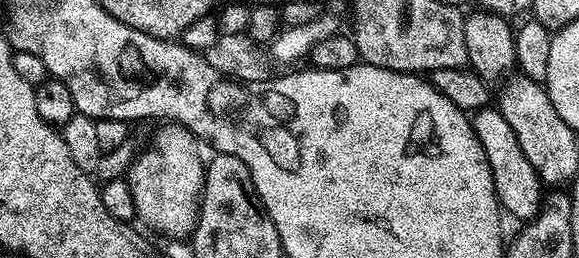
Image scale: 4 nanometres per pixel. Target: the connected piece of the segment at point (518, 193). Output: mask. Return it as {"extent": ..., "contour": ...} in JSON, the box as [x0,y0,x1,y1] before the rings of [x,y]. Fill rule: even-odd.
{"extent":[473,105,545,221],"contour":[[[488,105],[474,112],[473,126],[477,141],[481,141],[481,149],[485,149],[485,157],[489,161],[489,169],[493,173],[493,185],[499,198],[499,206],[518,221],[526,221],[539,212],[539,204],[545,194],[544,184],[539,182],[533,165],[529,165],[529,157],[525,157],[513,129],[509,129],[509,121],[494,106]]]}

